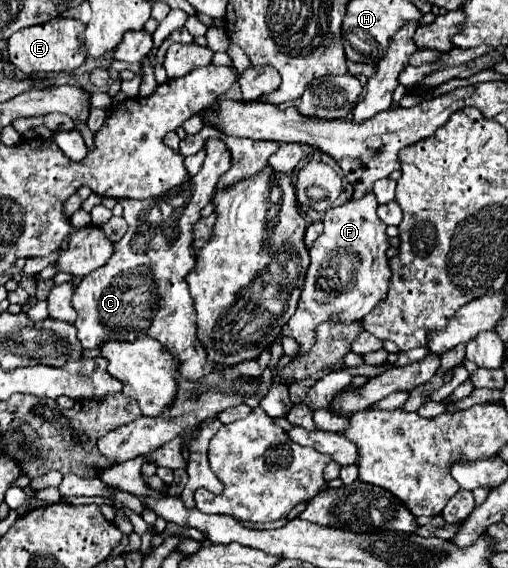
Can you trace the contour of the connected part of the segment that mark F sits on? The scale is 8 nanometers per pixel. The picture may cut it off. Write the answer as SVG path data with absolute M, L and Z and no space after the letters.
M366 193L360 199L350 199L340 207L326 211L322 223L322 235L310 247L310 269L306 273L302 297L292 319L282 327L276 343L284 337L296 341L296 357L308 353L316 343L316 327L320 323L352 323L366 317L384 297L390 283L388 269L388 237L386 225L376 215L378 201L374 193Z

